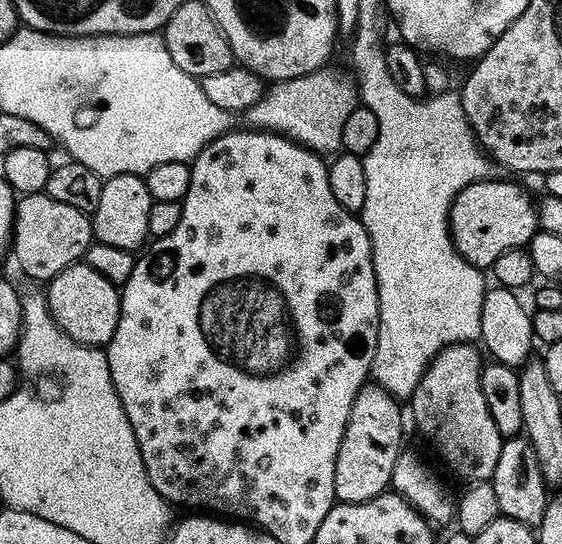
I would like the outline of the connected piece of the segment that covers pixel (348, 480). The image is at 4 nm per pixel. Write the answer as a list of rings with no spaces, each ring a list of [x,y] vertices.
[[[367,384],[356,396],[344,436],[340,440],[340,452],[336,456],[336,480],[334,496],[340,502],[363,502],[372,500],[377,494],[387,493],[394,480],[396,460],[404,453],[402,446],[402,410],[399,399],[393,398],[383,386]]]

